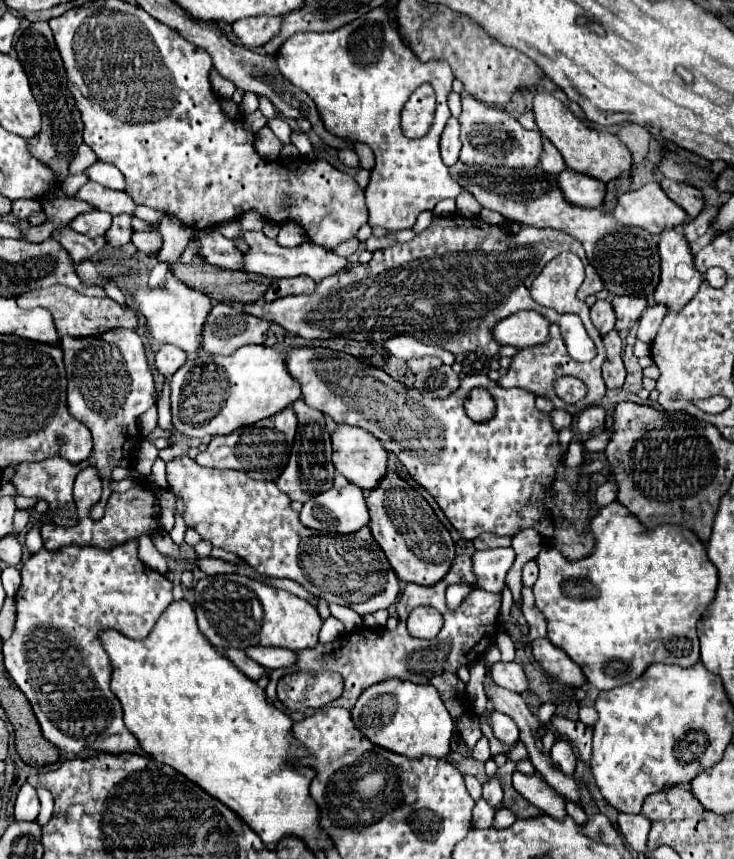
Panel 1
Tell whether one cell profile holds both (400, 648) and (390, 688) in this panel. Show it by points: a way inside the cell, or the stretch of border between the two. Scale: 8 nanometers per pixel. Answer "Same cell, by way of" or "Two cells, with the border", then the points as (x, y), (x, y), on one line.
Two cells, with the border (351, 710), (353, 710), (361, 693), (367, 687), (385, 679), (397, 678), (421, 685), (433, 685), (439, 692), (451, 717), (455, 720)

